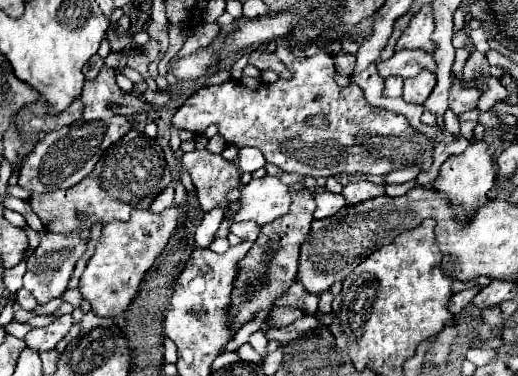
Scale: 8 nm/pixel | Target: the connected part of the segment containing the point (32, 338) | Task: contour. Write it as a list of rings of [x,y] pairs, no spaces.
[[[62,315],[58,317],[52,325],[48,327],[42,327],[42,329],[34,329],[26,335],[26,345],[34,351],[48,351],[48,349],[54,349],[56,343],[60,339],[64,339],[64,335],[70,331],[72,327],[72,315]]]

